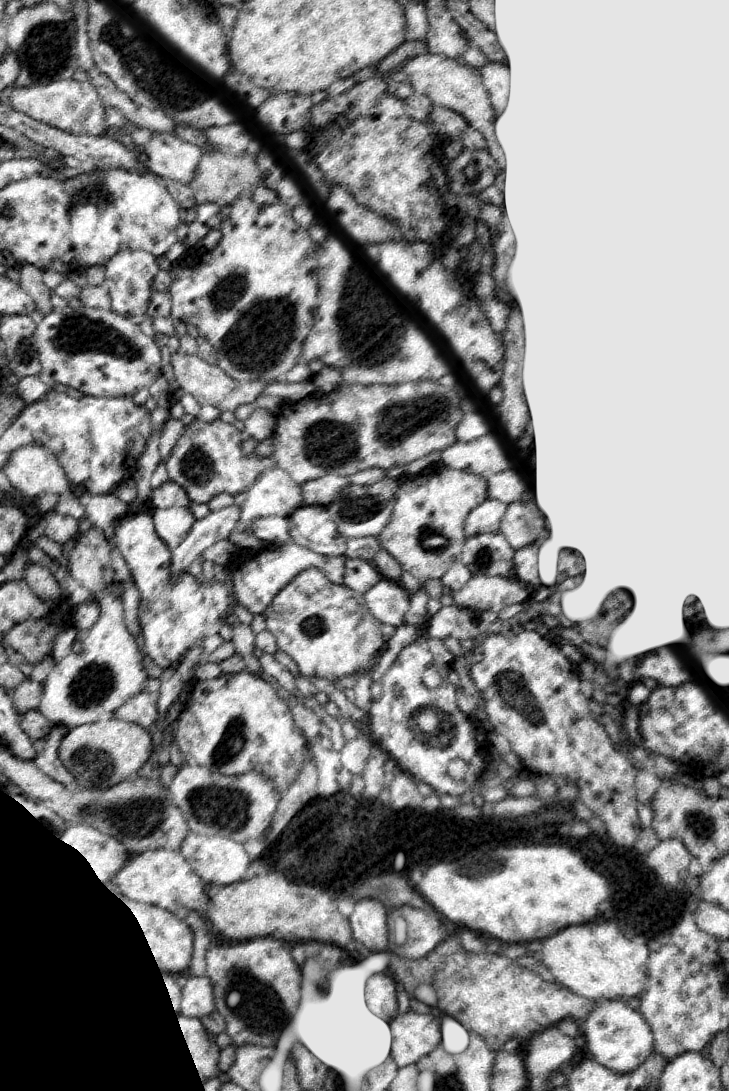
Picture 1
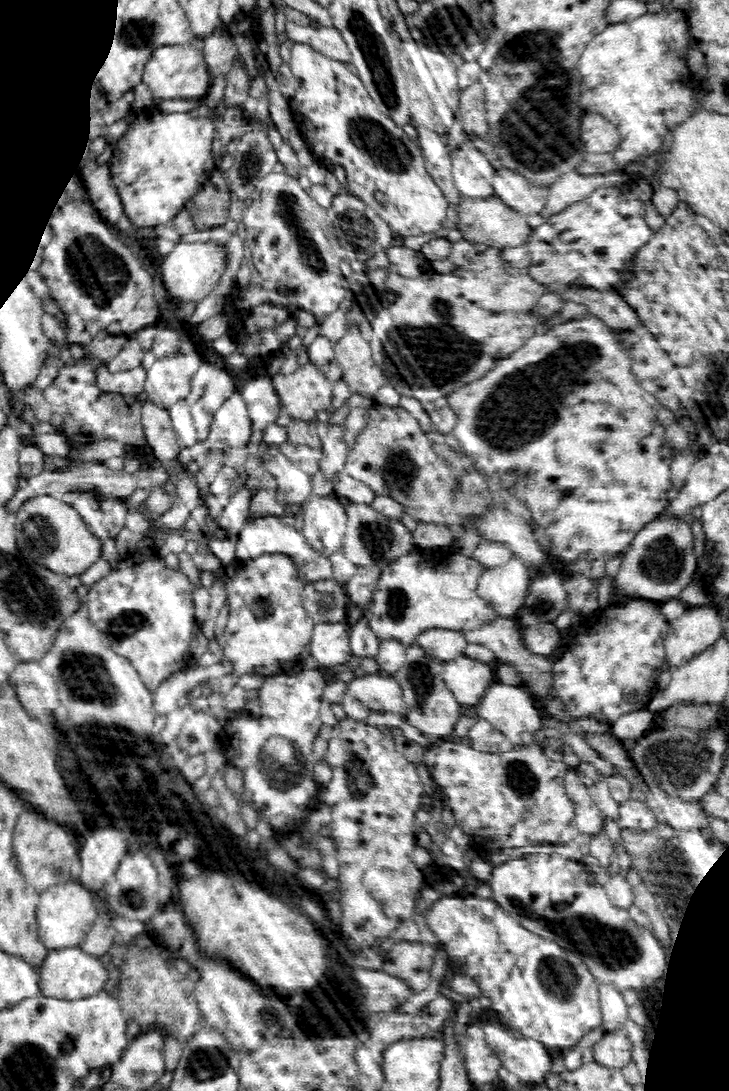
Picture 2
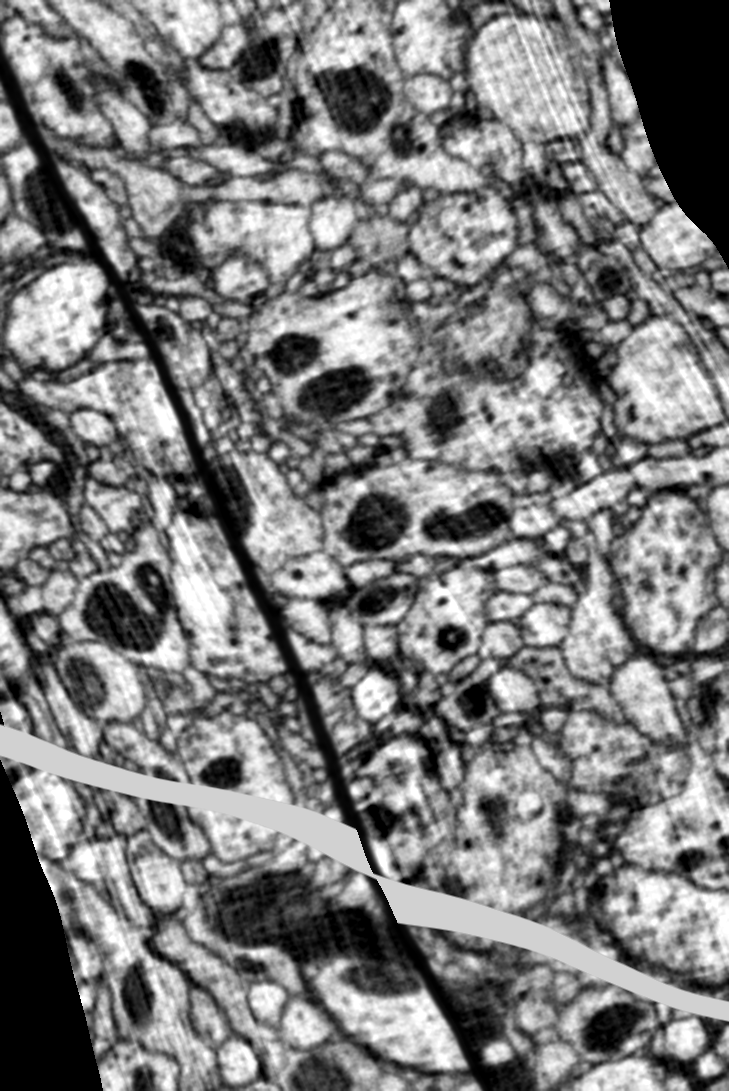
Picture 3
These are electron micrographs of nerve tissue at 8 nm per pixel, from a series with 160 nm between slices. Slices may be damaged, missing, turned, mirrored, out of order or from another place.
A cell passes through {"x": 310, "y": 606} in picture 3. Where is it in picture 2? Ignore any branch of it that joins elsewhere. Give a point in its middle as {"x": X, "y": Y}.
{"x": 297, "y": 487}

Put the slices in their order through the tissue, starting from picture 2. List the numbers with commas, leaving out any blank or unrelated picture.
2, 1, 3

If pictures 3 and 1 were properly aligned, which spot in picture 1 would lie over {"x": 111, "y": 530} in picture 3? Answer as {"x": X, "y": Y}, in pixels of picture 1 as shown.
{"x": 69, "y": 597}

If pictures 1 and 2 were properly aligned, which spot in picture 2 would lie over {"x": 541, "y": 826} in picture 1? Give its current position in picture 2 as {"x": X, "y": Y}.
{"x": 295, "y": 897}

